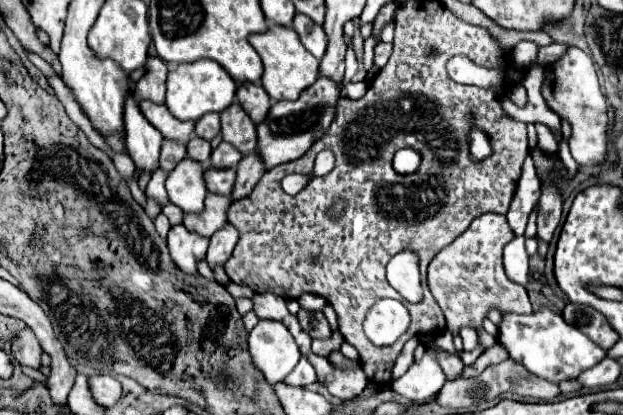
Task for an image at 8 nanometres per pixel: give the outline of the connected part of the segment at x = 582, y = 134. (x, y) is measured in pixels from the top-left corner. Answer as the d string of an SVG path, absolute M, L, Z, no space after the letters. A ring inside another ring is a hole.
M567 44L565 54L549 64L543 70L543 86L541 94L547 102L547 106L561 118L571 124L571 136L569 136L569 148L573 158L583 166L593 166L605 160L607 154L607 100L599 90L597 72L591 56L587 56L581 48Z

